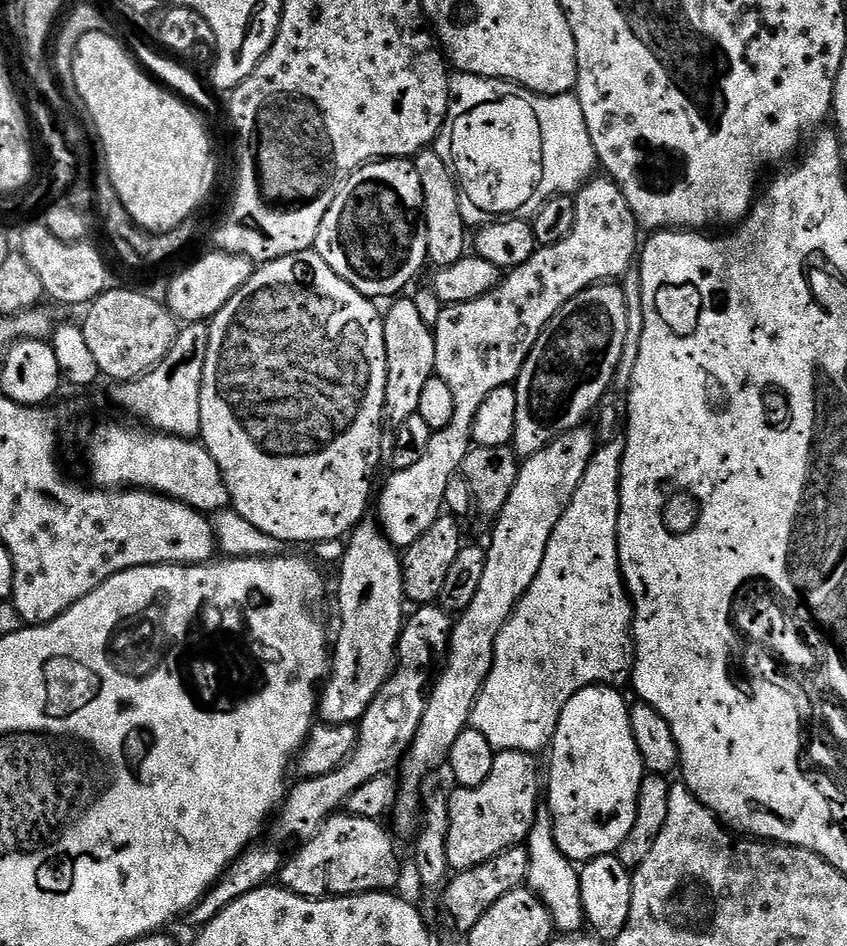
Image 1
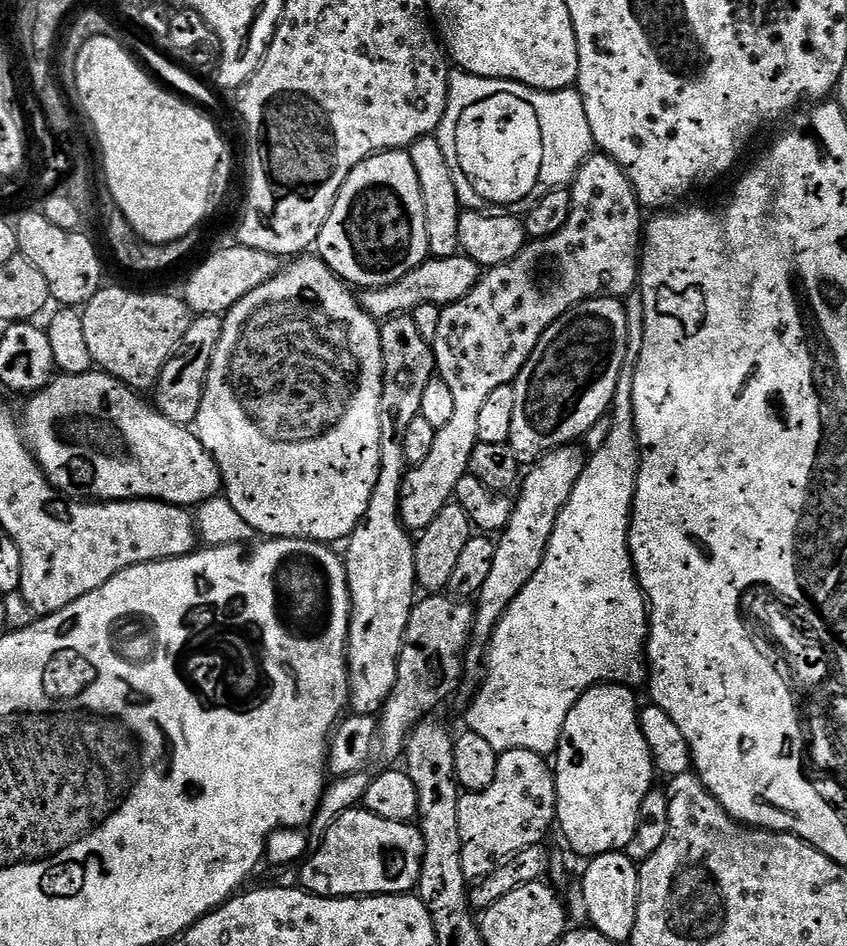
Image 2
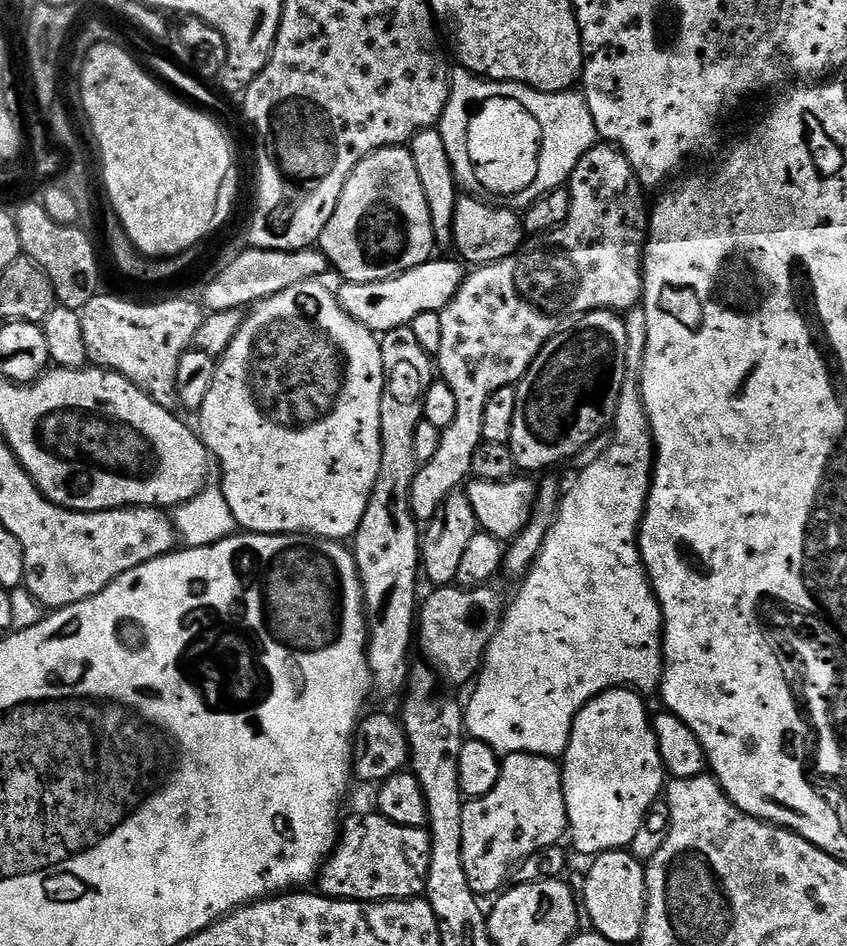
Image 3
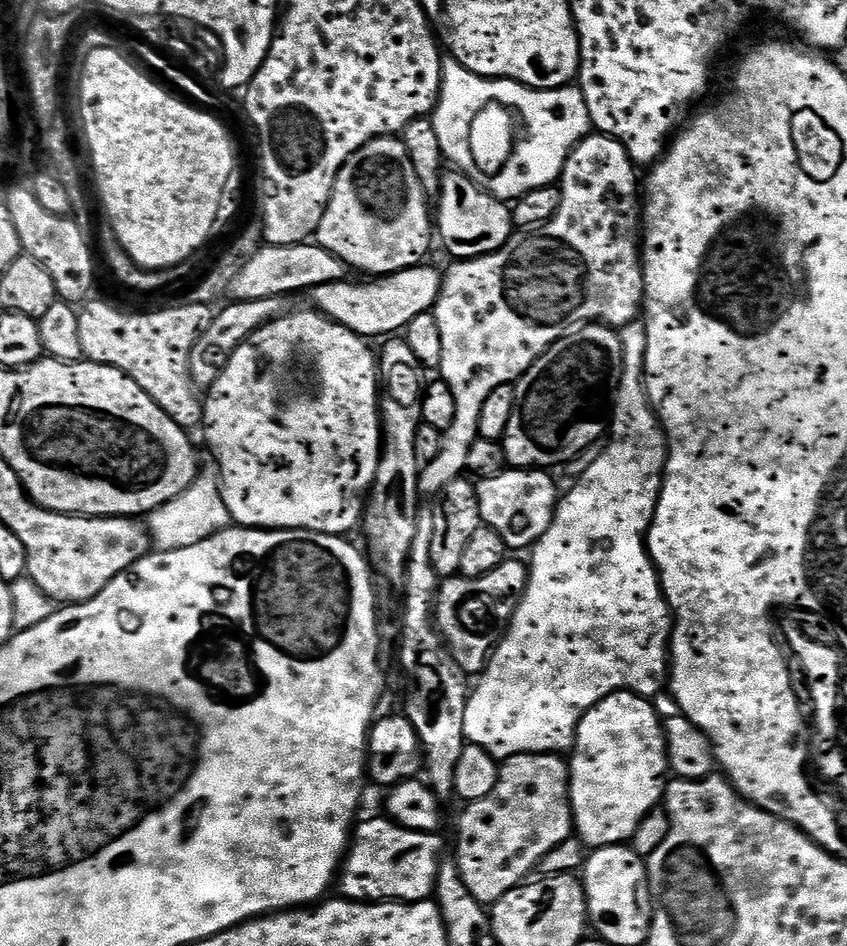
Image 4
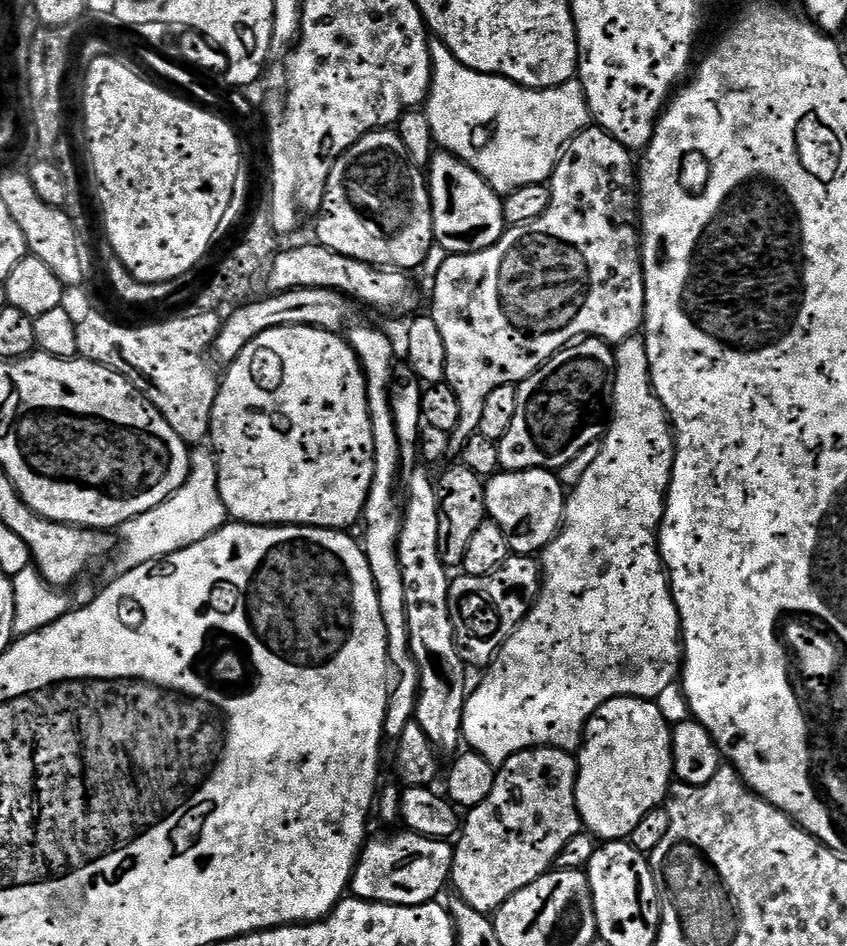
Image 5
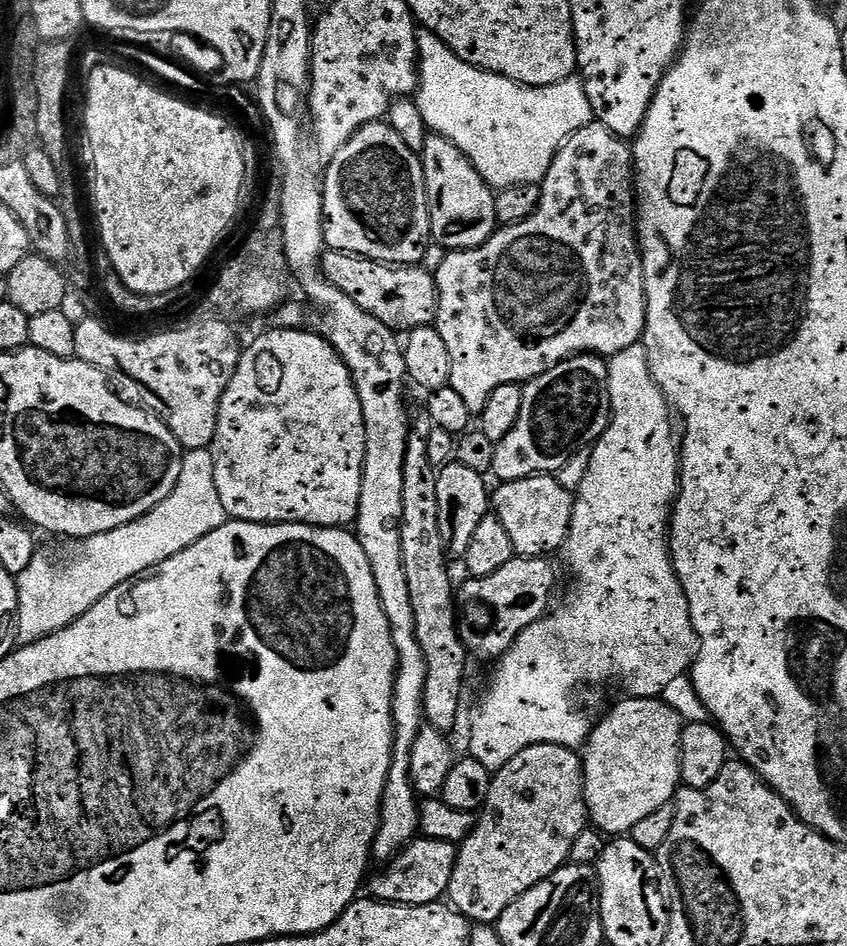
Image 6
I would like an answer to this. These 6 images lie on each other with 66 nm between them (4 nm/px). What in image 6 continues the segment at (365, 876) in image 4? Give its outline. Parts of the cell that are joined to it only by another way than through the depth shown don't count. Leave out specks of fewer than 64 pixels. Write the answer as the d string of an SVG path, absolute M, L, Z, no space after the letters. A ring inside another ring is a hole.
M417 838L401 848L376 877L373 875L371 895L386 904L435 904L447 893L454 866L457 845L441 840Z

